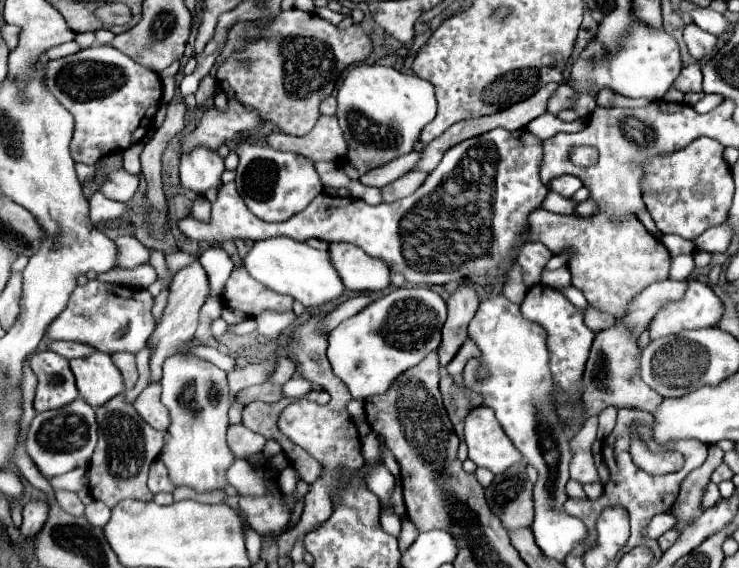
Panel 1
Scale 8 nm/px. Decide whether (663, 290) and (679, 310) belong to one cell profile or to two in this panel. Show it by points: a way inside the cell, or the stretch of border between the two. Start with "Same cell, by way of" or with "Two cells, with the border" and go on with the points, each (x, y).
Two cells, with the border (649, 328), (652, 319), (669, 302), (679, 301), (681, 298), (684, 298), (689, 287), (689, 280)

